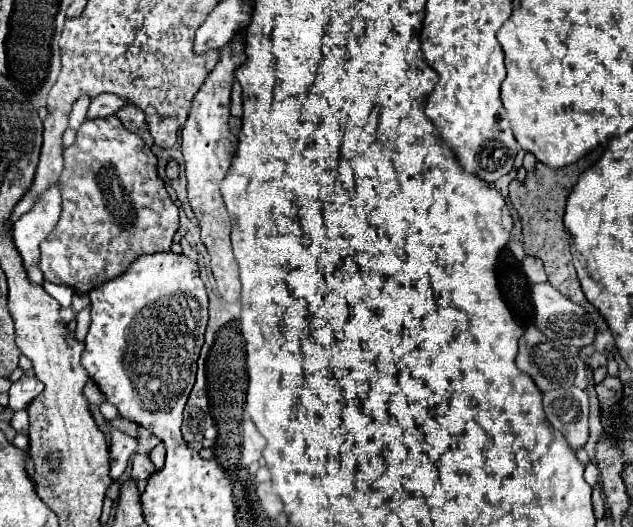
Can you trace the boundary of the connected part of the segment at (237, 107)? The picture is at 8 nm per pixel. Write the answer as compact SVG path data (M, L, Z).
M235 82L233 84L233 94L231 94L231 116L241 116L243 114L243 100L241 100L241 86Z

